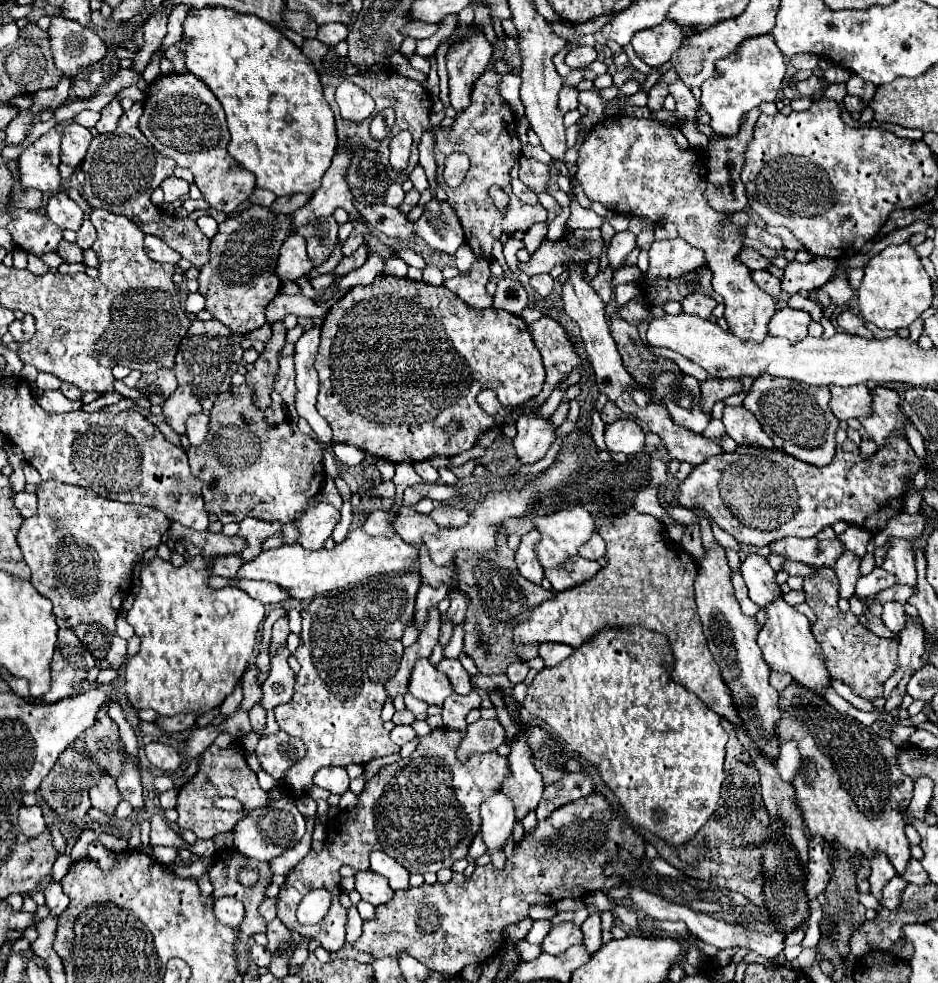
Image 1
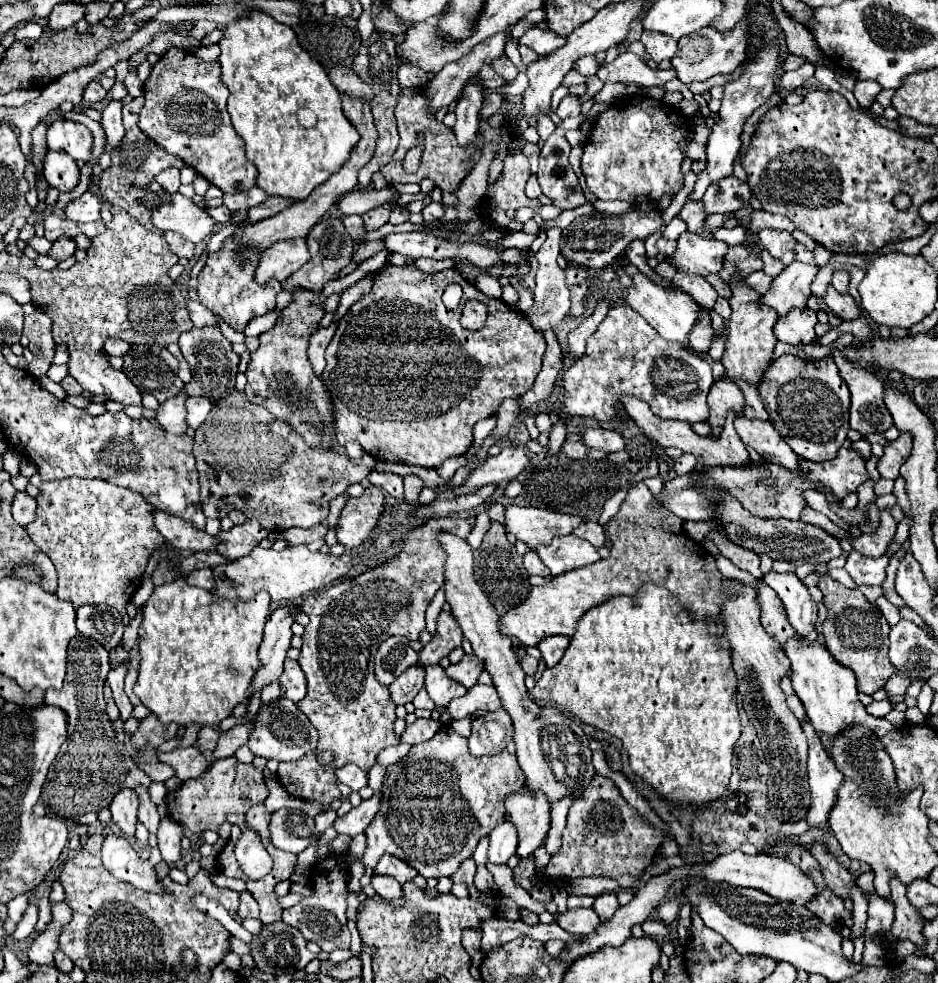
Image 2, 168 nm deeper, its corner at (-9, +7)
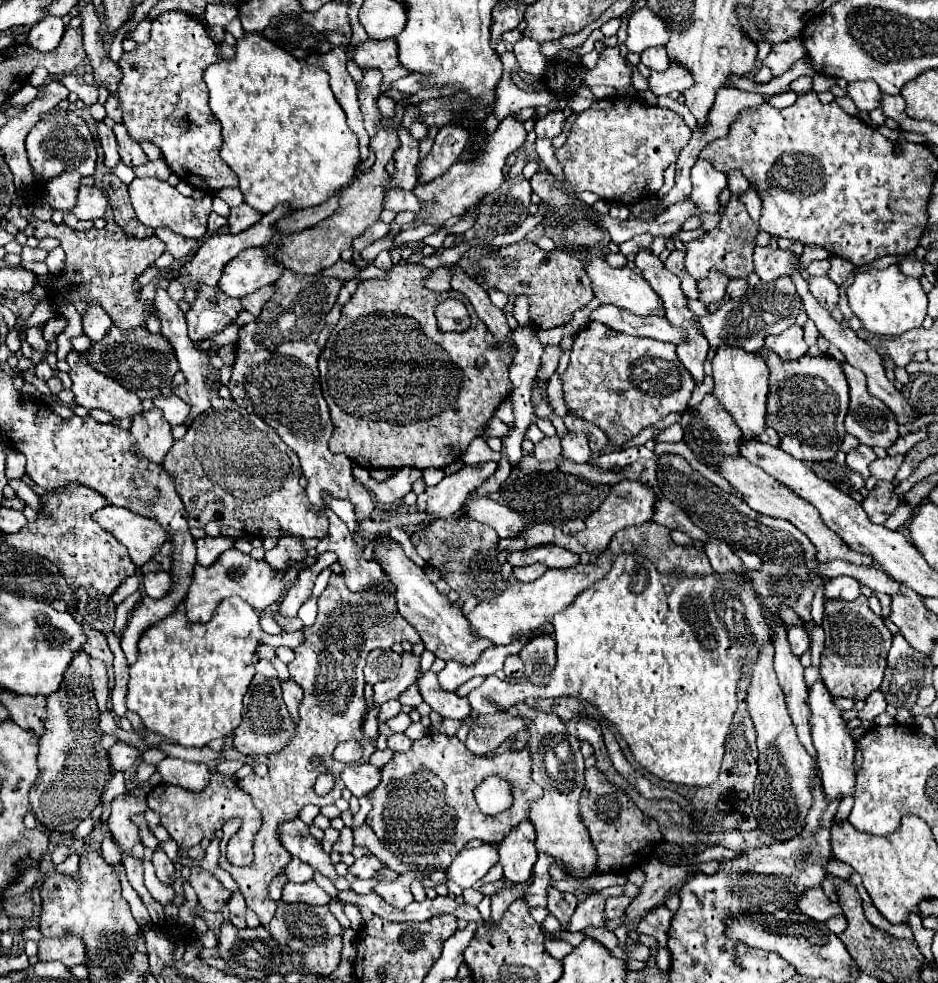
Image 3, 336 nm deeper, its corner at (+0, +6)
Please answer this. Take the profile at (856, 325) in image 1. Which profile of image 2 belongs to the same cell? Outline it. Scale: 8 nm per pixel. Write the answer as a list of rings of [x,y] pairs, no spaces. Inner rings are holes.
[[[828,284],[828,288],[826,288],[824,304],[826,304],[826,308],[828,308],[830,312],[834,312],[836,316],[840,316],[842,320],[854,320],[854,318],[858,318],[858,314],[860,314],[854,298],[852,298],[848,292],[840,294],[832,284]]]

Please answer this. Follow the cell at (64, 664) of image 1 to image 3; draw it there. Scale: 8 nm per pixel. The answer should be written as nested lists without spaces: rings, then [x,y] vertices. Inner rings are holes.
[[[79,651],[63,675],[63,685],[47,695],[47,729],[39,741],[41,773],[31,787],[31,809],[37,821],[49,831],[75,831],[77,825],[101,803],[107,783],[113,777],[107,749],[101,747],[103,731],[97,721],[99,707],[93,697],[89,673],[89,655]]]

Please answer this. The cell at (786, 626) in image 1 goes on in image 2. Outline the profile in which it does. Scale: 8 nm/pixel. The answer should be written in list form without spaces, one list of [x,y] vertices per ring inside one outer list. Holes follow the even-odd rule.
[[[804,638],[802,640],[790,640],[786,644],[786,656],[792,662],[792,676],[790,678],[792,678],[794,692],[802,700],[802,704],[806,708],[806,716],[810,718],[814,730],[820,734],[822,744],[824,744],[828,754],[832,752],[832,744],[834,744],[836,736],[844,728],[850,728],[852,724],[862,724],[866,728],[872,728],[874,732],[878,732],[878,736],[888,734],[888,730],[902,728],[901,725],[890,724],[888,720],[874,718],[866,712],[866,708],[858,700],[854,672],[836,664],[836,660],[832,660],[830,652],[824,646],[820,646],[818,642],[808,644]]]

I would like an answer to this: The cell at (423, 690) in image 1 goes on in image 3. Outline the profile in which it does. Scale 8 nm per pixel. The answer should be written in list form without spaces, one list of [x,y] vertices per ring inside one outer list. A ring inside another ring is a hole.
[[[425,671],[417,679],[417,687],[419,687],[425,703],[429,703],[431,709],[443,717],[465,719],[471,713],[469,701],[465,697],[459,697],[457,693],[443,691],[439,681],[437,681],[437,675],[433,671]]]

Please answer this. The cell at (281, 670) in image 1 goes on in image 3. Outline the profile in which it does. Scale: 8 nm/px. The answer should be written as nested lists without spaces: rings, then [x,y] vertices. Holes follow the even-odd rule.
[[[293,679],[283,681],[281,683],[281,689],[283,689],[283,701],[285,701],[289,713],[297,719],[297,707],[299,707],[299,701],[303,697],[303,689]]]

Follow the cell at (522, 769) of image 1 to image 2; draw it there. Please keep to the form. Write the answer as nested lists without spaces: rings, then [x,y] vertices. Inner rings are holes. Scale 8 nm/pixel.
[[[528,788],[508,796],[506,810],[510,814],[510,822],[518,832],[518,848],[516,856],[520,860],[530,858],[534,850],[544,846],[550,828],[550,806],[540,796],[540,792],[528,792]]]

